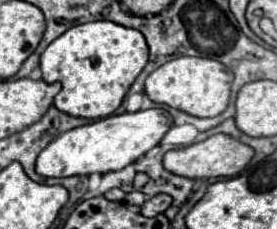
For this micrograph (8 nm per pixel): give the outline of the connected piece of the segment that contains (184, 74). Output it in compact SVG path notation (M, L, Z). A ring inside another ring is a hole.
M177 57L155 69L145 79L145 93L151 101L181 109L195 117L215 117L227 109L233 73L219 61L209 57Z

